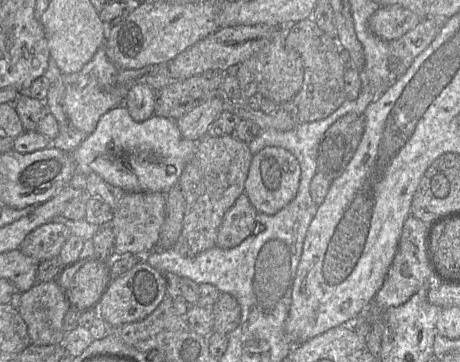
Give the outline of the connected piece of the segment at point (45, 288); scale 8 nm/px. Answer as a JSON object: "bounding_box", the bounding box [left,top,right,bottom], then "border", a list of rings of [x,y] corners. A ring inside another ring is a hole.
{"bounding_box":[18,281,68,345],"border":[[[53,281],[36,283],[23,293],[18,293],[18,312],[24,320],[32,345],[63,344],[66,333],[63,319],[68,311],[61,288]]]}

